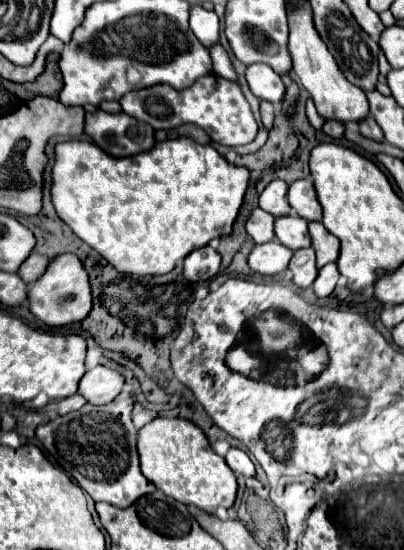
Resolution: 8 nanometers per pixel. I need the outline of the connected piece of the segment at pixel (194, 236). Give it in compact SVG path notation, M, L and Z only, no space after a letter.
M176 137L176 139L166 139L166 141L156 141L156 145L150 151L132 155L132 157L124 157L124 159L116 159L112 155L108 155L106 151L102 151L96 143L92 141L66 141L66 143L58 143L56 145L56 163L52 169L52 203L56 207L58 217L80 237L84 239L94 251L98 251L108 263L112 263L120 273L130 273L130 275L162 275L174 269L178 259L184 259L190 251L204 247L210 239L214 237L226 237L232 233L232 223L238 217L246 187L248 187L248 169L246 167L238 167L228 163L212 145L200 145L194 143L190 137Z

